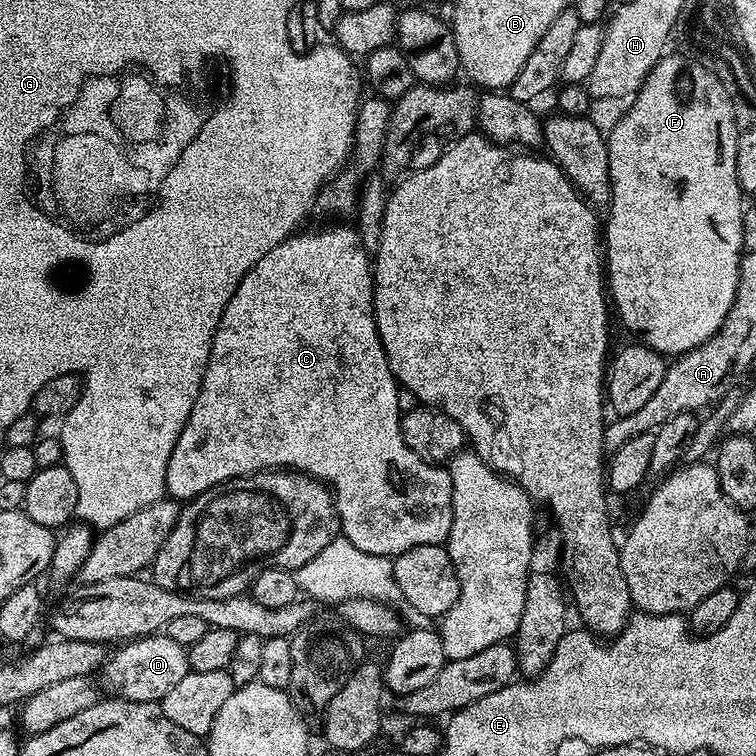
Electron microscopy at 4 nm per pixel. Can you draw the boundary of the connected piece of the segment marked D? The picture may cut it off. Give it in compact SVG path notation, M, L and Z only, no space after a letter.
M163 634L141 636L138 640L121 643L109 655L102 669L102 677L108 683L113 697L130 702L158 702L177 682L182 682L190 671L188 650L174 638Z

